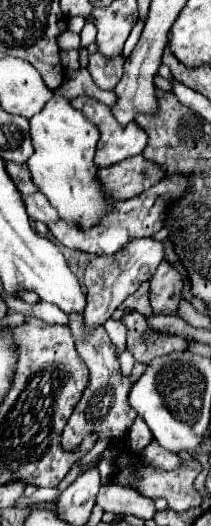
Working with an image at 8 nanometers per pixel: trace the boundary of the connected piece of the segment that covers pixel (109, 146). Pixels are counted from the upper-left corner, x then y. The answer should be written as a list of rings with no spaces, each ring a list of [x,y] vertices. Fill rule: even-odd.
[[[77,96],[71,100],[75,108],[83,110],[95,126],[99,126],[101,138],[95,152],[95,164],[97,166],[111,166],[113,162],[121,162],[125,158],[137,156],[147,146],[147,132],[139,128],[135,122],[129,122],[127,126],[121,126],[111,108],[103,102],[89,98],[89,96]]]

